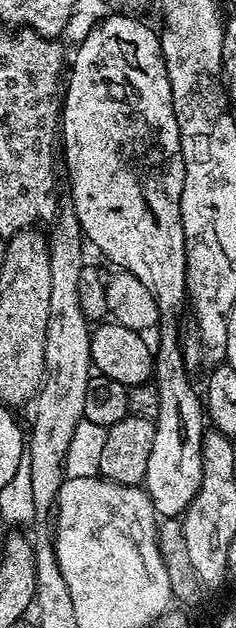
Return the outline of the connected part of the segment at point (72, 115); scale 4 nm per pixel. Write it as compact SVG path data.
M107 16L83 41L79 44L79 49L75 52L75 61L70 61L69 75L65 80L65 91L63 93L63 107L61 109L61 156L67 159L67 176L71 179L71 196L69 203L75 208L75 213L79 219L79 225L83 228L84 237L100 252L103 256L108 256L116 265L116 269L133 274L149 294L157 302L158 322L156 324L156 333L159 332L159 338L155 341L153 355L154 370L152 372L152 381L158 390L158 414L154 419L156 428L155 437L147 459L147 470L144 478L143 488L153 502L156 515L163 518L180 517L197 494L201 484L201 446L203 445L203 433L207 430L205 425L205 412L200 396L197 394L189 378L190 373L185 366L183 352L181 350L181 327L179 328L179 307L184 307L185 295L187 292L187 255L185 254L185 234L183 233L183 223L181 222L181 186L185 182L185 166L181 158L181 142L179 141L179 131L177 130L177 118L173 114L173 94L169 86L169 74L165 66L163 57L163 48L159 45L160 33L154 32L147 24L142 24L139 20L134 20L131 16Z

